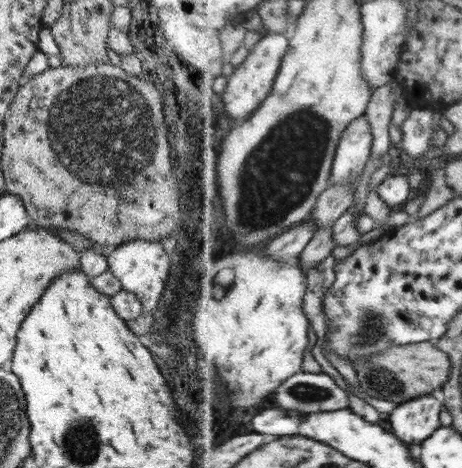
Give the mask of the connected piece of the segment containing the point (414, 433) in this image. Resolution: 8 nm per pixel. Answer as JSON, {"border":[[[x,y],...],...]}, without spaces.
{"border":[[[431,394],[407,400],[390,414],[390,430],[403,442],[417,448],[442,427],[444,408],[444,402]]]}

